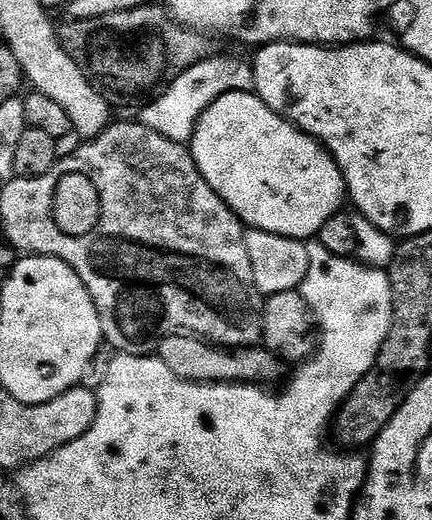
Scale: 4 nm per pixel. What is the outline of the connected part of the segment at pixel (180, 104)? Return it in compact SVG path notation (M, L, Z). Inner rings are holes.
M211 58L201 60L192 66L162 96L152 104L145 105L140 112L140 123L164 134L164 138L172 138L172 142L189 145L194 138L194 130L198 127L198 119L205 114L224 94L229 92L254 92L254 69L242 60L218 60Z

